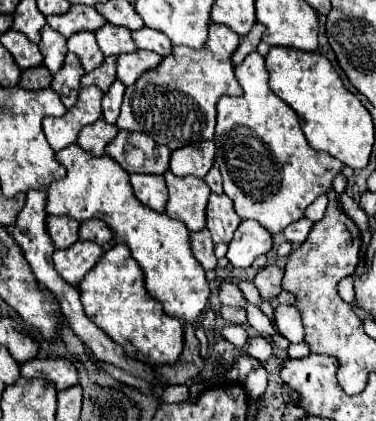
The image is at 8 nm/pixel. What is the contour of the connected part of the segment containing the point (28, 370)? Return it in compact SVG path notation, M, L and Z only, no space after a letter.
M37 357L21 365L21 375L25 379L35 379L35 375L43 377L55 383L57 391L63 391L79 383L77 369L69 359L39 359Z

